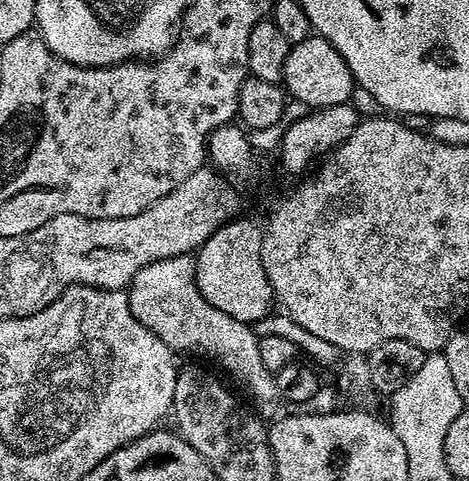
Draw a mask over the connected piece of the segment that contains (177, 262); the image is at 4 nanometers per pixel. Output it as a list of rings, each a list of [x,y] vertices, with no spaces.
[[[190,254],[144,266],[137,271],[127,294],[132,315],[175,353],[189,353],[217,365],[235,381],[238,392],[260,414],[278,406],[274,372],[267,369],[259,354],[258,334],[253,333],[250,324],[223,313],[199,293],[196,260]]]

